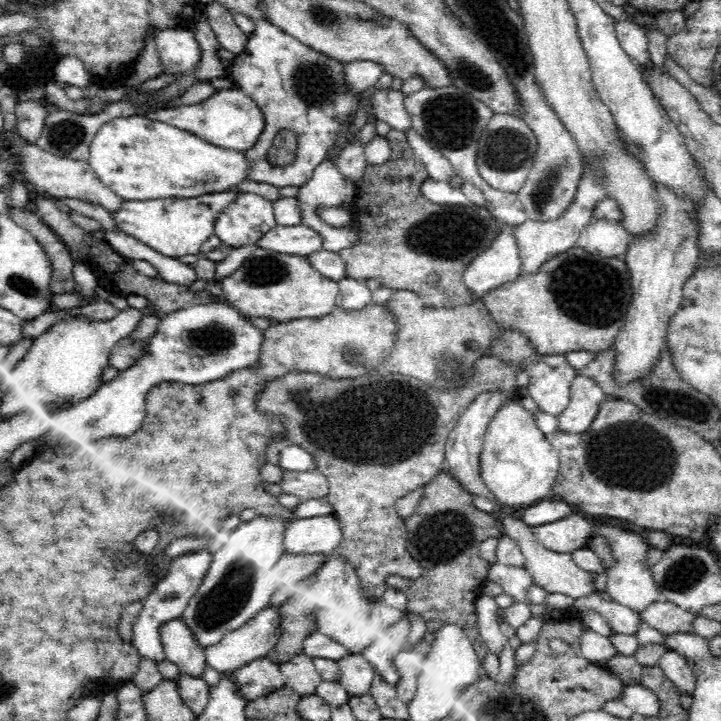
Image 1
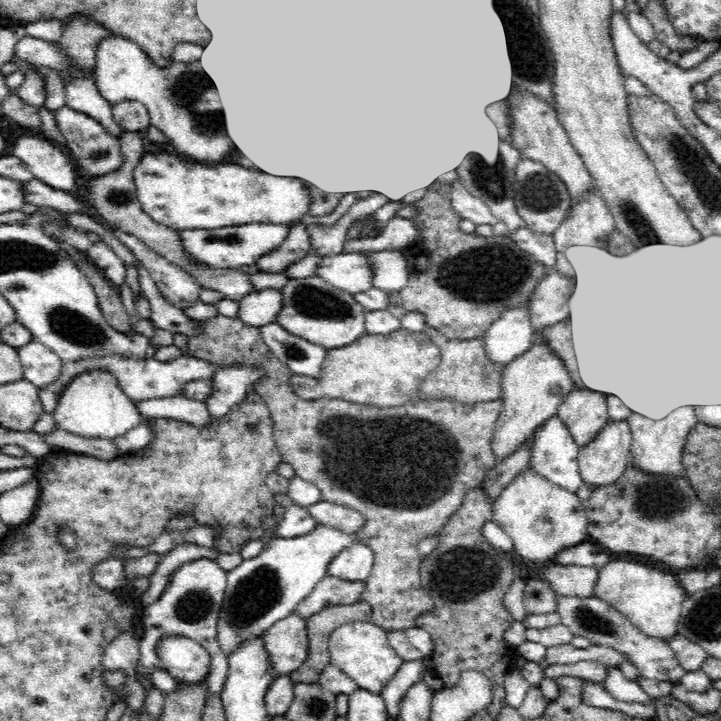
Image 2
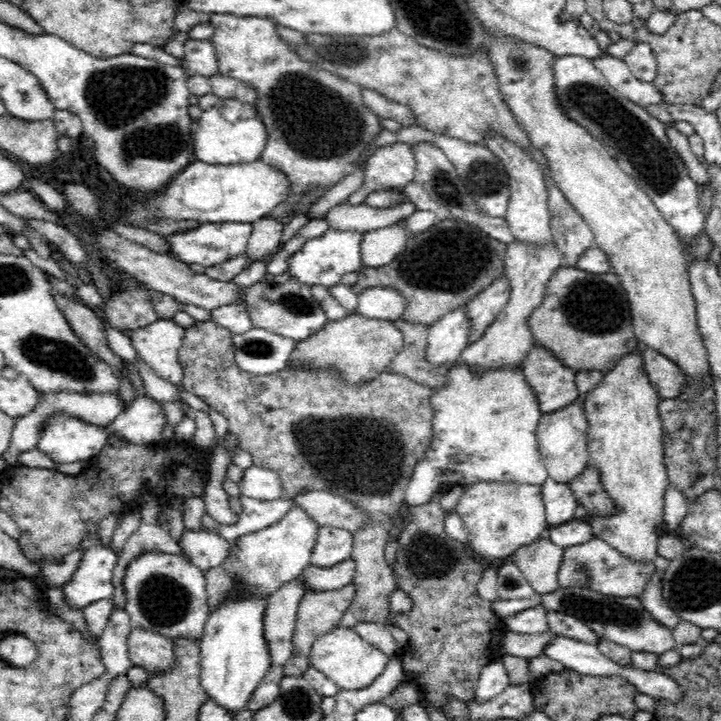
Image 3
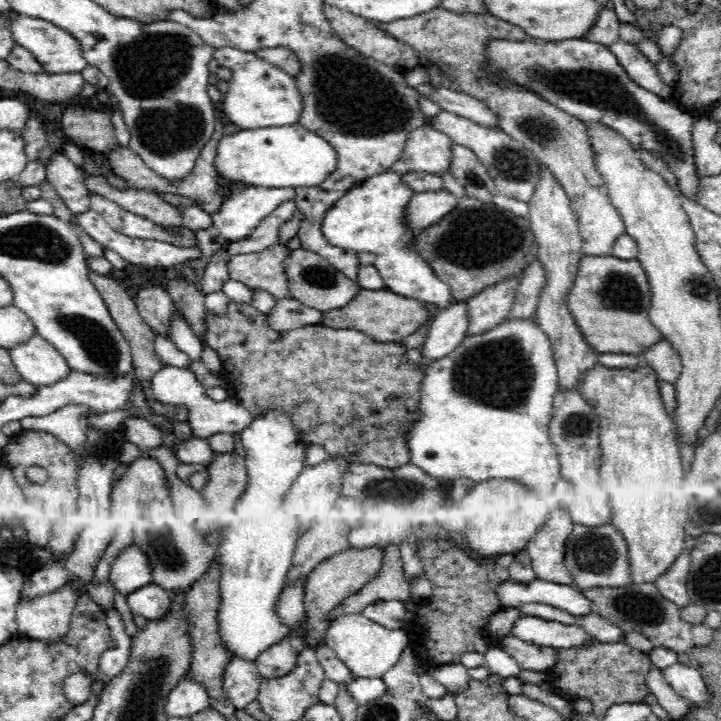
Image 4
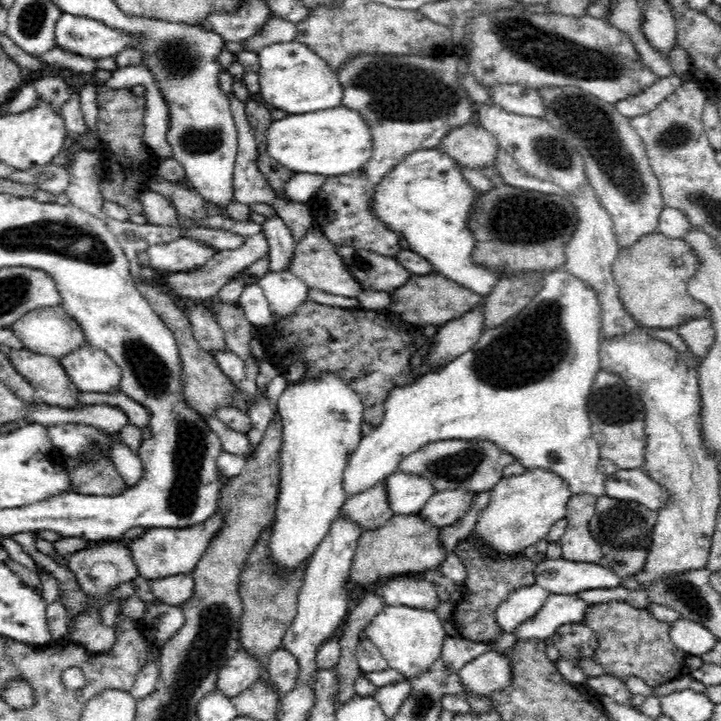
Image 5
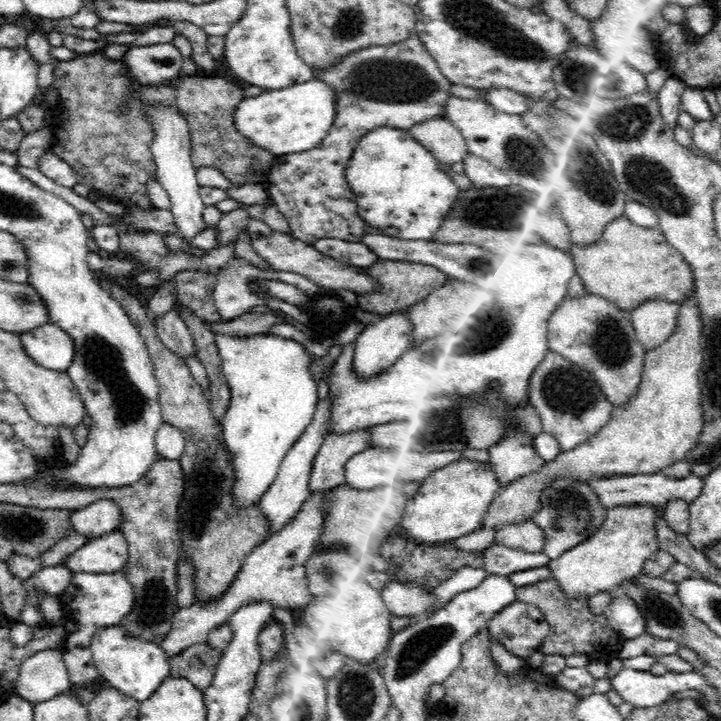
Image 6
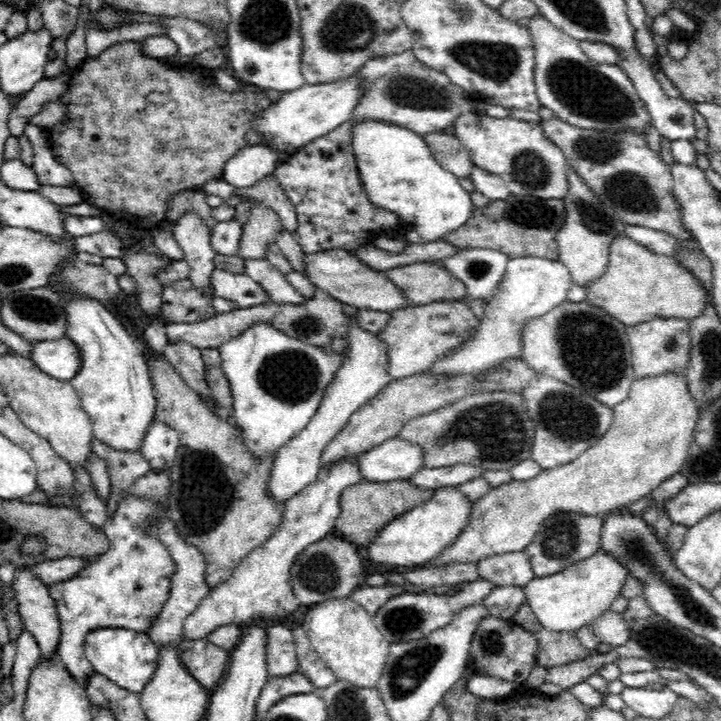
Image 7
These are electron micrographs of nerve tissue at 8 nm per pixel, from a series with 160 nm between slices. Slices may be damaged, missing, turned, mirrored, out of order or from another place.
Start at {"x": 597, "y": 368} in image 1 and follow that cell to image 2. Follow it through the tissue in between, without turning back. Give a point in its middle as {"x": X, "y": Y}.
{"x": 717, "y": 461}

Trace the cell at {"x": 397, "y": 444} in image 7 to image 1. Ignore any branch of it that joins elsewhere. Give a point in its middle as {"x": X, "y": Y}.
{"x": 321, "y": 535}

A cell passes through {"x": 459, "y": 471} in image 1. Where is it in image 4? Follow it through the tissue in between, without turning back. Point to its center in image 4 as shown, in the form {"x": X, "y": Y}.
{"x": 524, "y": 307}

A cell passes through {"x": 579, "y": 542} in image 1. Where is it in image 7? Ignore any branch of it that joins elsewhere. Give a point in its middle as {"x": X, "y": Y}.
{"x": 510, "y": 570}

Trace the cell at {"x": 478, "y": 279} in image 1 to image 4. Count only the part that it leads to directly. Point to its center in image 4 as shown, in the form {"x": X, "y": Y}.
{"x": 450, "y": 328}

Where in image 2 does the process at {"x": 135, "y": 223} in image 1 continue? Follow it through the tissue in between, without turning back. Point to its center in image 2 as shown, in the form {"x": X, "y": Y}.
{"x": 239, "y": 247}

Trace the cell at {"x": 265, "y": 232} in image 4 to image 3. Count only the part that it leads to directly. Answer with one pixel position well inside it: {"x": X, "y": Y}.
{"x": 266, "y": 235}

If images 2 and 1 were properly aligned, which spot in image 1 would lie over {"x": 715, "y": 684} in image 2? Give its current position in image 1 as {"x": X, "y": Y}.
{"x": 694, "y": 639}

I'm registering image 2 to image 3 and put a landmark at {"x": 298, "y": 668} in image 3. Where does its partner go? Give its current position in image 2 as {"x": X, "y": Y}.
{"x": 319, "y": 671}

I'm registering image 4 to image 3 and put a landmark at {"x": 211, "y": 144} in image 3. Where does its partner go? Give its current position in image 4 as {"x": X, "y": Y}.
{"x": 234, "y": 113}

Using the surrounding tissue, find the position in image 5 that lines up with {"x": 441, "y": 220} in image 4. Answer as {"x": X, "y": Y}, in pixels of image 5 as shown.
{"x": 472, "y": 202}

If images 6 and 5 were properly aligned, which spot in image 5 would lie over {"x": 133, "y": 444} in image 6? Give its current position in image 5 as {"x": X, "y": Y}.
{"x": 190, "y": 469}

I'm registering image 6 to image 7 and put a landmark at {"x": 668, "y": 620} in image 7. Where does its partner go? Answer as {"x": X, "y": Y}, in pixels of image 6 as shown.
{"x": 677, "y": 603}

